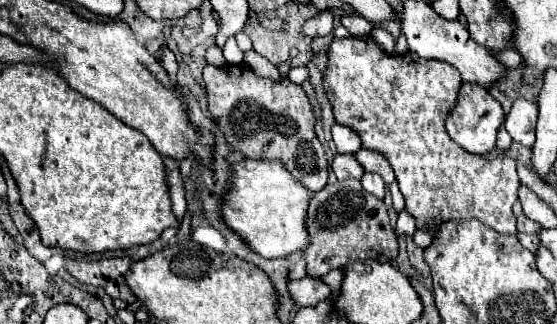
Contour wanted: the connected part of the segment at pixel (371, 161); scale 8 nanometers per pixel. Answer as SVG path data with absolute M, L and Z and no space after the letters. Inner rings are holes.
M360 149L356 153L358 161L362 163L362 167L366 171L372 171L372 173L378 173L382 175L382 179L390 185L394 181L394 171L390 167L390 163L386 163L386 157L384 155L378 155L378 151L372 151L372 149Z

